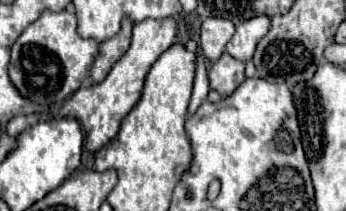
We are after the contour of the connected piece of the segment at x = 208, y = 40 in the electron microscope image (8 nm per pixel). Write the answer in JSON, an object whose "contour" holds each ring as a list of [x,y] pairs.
{"contour":[[[208,17],[200,29],[200,49],[202,55],[210,61],[216,61],[222,53],[230,37],[234,35],[234,25],[228,19]]]}

